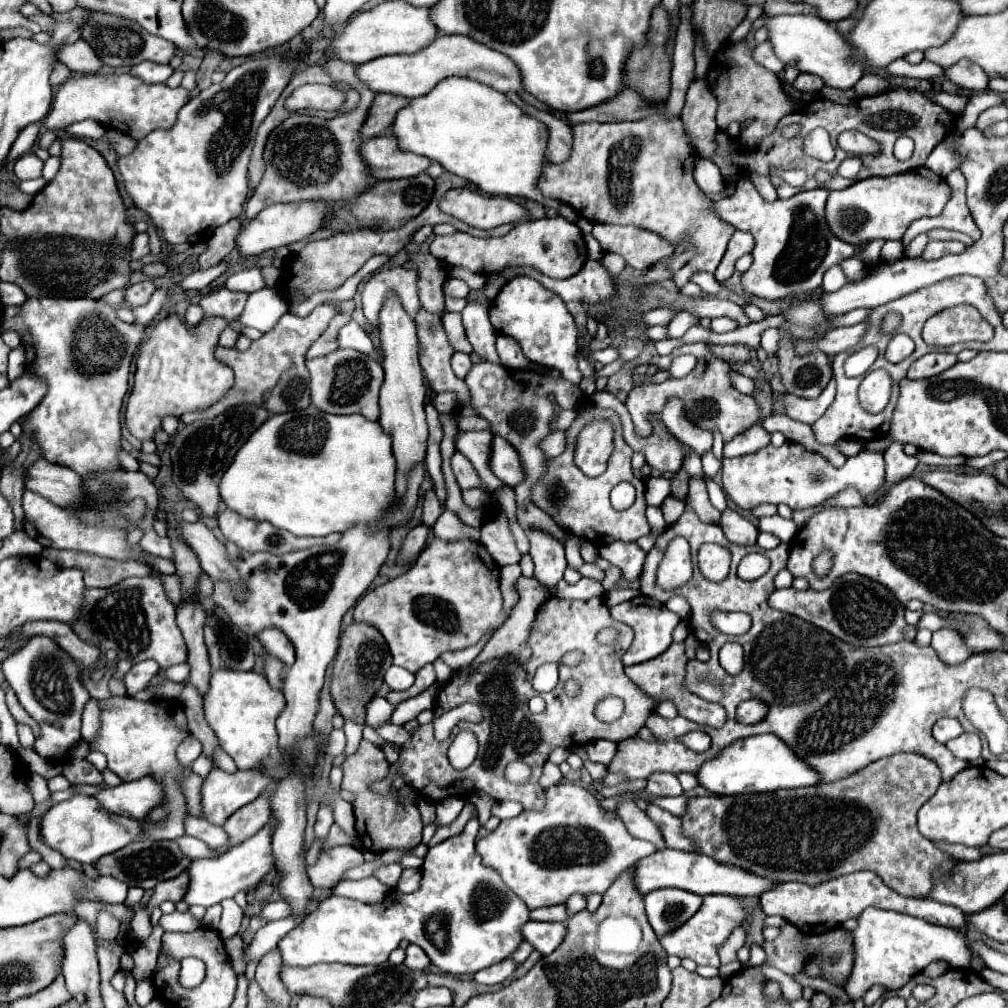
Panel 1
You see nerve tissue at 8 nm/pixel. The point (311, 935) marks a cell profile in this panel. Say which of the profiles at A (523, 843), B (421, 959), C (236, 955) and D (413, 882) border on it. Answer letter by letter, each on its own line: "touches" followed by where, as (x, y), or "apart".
A: touches (499, 875)
B: touches (421, 948)
C: apart
D: touches (414, 890)

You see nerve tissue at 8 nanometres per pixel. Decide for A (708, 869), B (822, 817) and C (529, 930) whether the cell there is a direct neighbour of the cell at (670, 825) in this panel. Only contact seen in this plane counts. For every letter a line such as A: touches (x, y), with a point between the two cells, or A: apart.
A: touches (681, 850)
B: touches (688, 836)
C: apart

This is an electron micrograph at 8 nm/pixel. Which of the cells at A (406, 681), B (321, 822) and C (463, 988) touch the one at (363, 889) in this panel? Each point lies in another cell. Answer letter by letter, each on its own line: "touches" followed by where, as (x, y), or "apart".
A: apart
B: apart
C: apart

